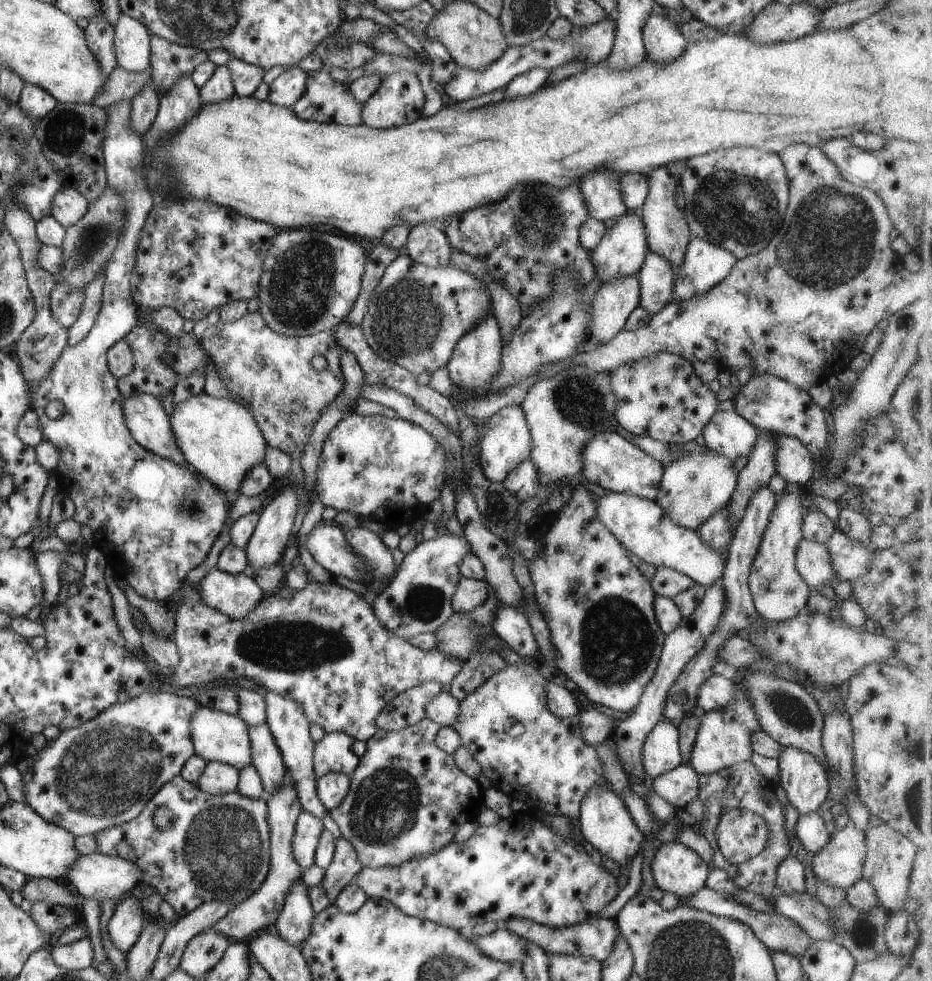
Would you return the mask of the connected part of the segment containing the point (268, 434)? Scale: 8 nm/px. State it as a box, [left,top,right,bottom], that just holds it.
[201,311,343,459]

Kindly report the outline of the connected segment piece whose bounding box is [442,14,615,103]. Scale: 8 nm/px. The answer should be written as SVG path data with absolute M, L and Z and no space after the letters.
M605 14L605 18L599 20L599 22L582 27L573 26L571 32L565 38L557 40L557 42L549 40L545 34L539 40L531 40L525 46L508 46L505 52L501 54L501 57L495 60L493 64L489 64L485 70L469 70L469 68L456 66L452 77L442 85L443 91L448 98L456 103L499 90L518 74L527 72L532 68L549 70L557 68L561 64L569 64L573 60L575 62L581 60L585 66L592 67L597 62L607 58L607 52L611 50L613 44L614 30L614 18L611 18L609 14Z

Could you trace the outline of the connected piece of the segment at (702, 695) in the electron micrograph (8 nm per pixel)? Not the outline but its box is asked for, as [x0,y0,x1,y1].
[695,674,734,712]

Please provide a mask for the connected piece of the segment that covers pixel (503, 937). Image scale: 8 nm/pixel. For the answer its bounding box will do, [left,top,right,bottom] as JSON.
[469,928,525,962]

